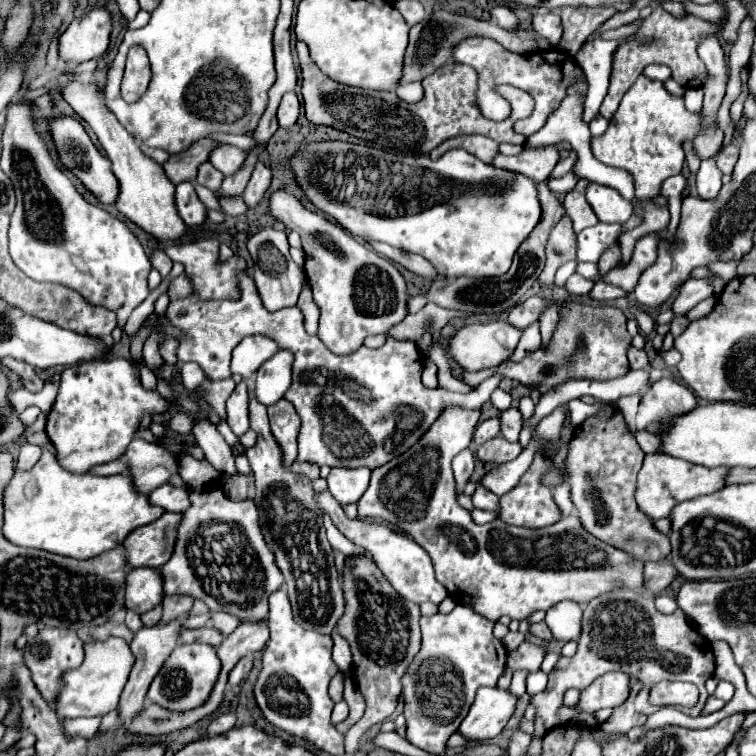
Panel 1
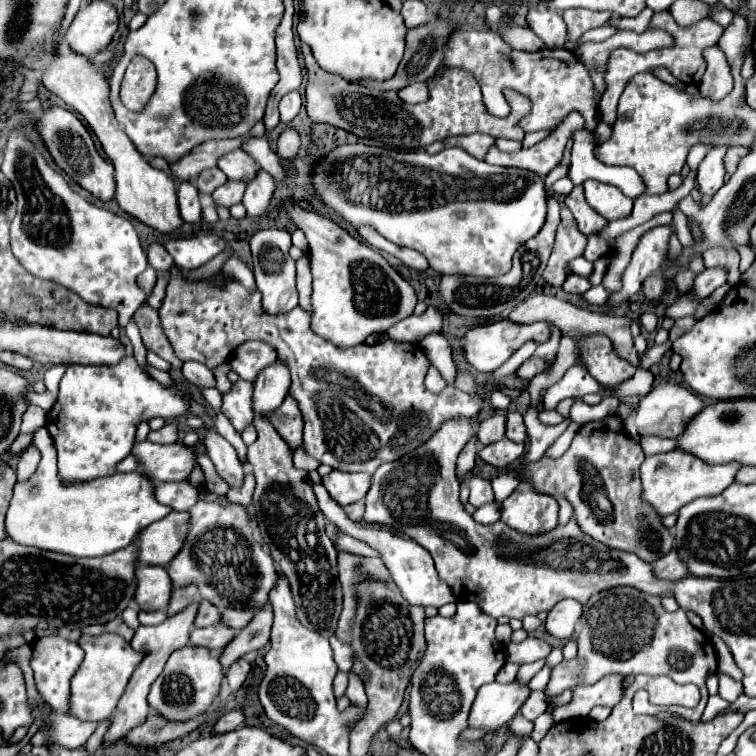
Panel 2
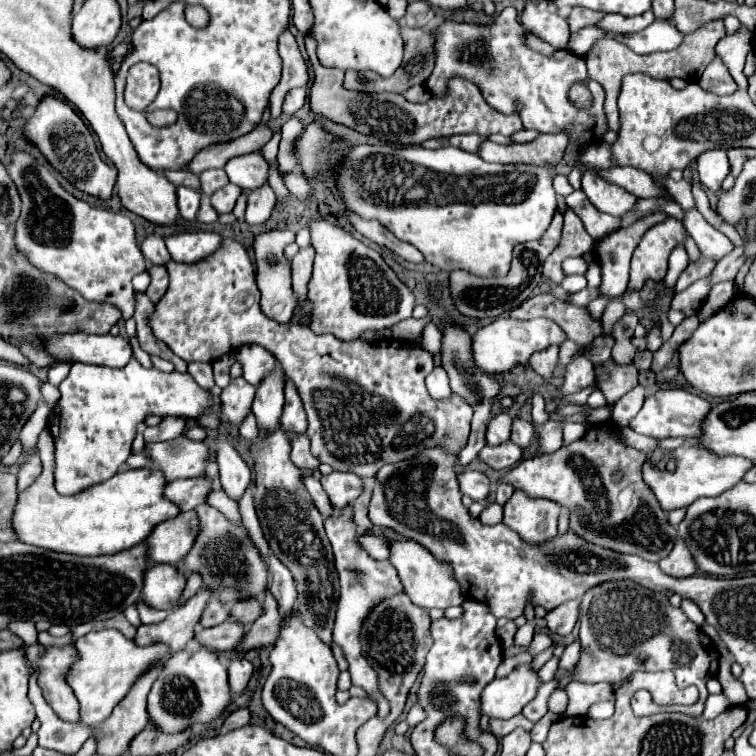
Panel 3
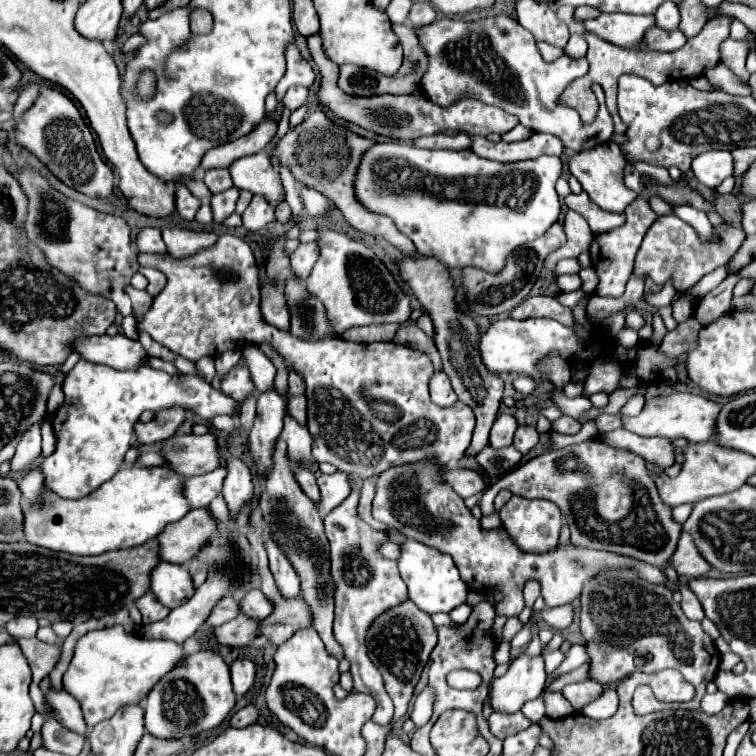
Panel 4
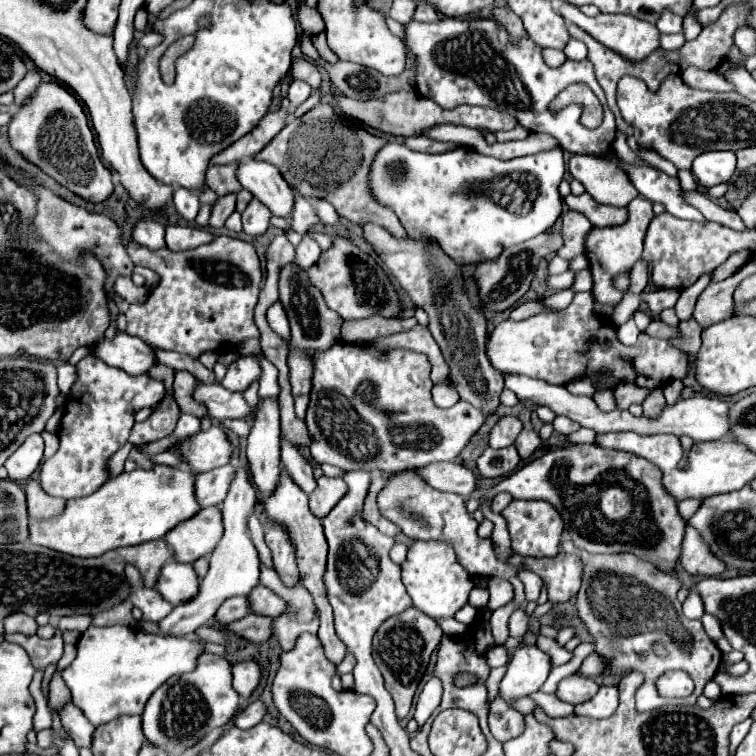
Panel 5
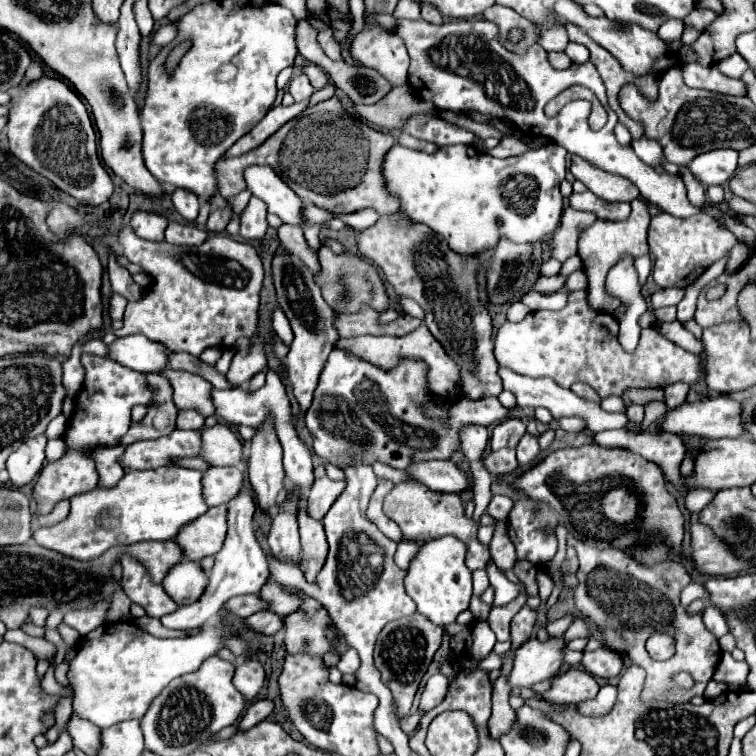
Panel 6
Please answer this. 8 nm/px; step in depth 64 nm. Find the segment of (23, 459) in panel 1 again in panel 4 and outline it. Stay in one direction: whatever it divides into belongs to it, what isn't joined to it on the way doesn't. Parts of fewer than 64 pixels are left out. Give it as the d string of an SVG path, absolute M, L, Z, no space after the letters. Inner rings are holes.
M32 468L20 480L20 490L22 490L24 498L30 498L30 494L36 494L42 490L42 484L44 484L44 478L40 476L40 468Z

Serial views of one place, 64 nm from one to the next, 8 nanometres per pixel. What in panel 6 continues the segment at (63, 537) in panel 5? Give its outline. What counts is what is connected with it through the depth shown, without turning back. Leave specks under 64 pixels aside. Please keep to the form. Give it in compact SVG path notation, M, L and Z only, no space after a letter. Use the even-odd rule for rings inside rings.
M162 466L156 470L132 470L124 474L124 478L114 488L94 488L90 492L72 496L70 512L62 522L50 528L34 530L36 544L56 550L74 560L94 560L102 556L112 546L128 546L144 540L174 540L182 526L190 524L204 512L208 512L208 504L202 494L202 472L182 466Z

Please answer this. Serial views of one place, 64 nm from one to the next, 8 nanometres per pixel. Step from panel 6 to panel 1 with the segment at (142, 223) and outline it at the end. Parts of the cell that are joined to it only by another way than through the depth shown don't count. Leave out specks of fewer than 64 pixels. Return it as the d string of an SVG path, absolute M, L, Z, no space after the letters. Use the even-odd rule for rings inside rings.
M154 250L152 256L150 256L150 262L152 262L152 266L162 274L162 278L166 278L168 272L172 270L172 260L170 260L162 250Z

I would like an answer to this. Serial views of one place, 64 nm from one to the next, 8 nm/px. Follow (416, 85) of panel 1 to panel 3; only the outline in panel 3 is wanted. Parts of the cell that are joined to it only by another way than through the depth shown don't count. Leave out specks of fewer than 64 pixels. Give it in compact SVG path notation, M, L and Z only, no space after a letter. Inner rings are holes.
M412 86L410 92L404 94L404 98L410 102L426 102L426 100L430 100L430 92L424 86Z

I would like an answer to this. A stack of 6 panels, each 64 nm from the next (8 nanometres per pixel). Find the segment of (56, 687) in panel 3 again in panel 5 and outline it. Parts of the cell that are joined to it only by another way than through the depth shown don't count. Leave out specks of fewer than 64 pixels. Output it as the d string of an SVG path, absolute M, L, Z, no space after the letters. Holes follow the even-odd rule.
M68 704L62 710L60 718L62 718L64 730L68 732L68 736L74 740L74 744L78 748L90 748L92 746L92 734L96 728L86 720L86 716L74 704Z

